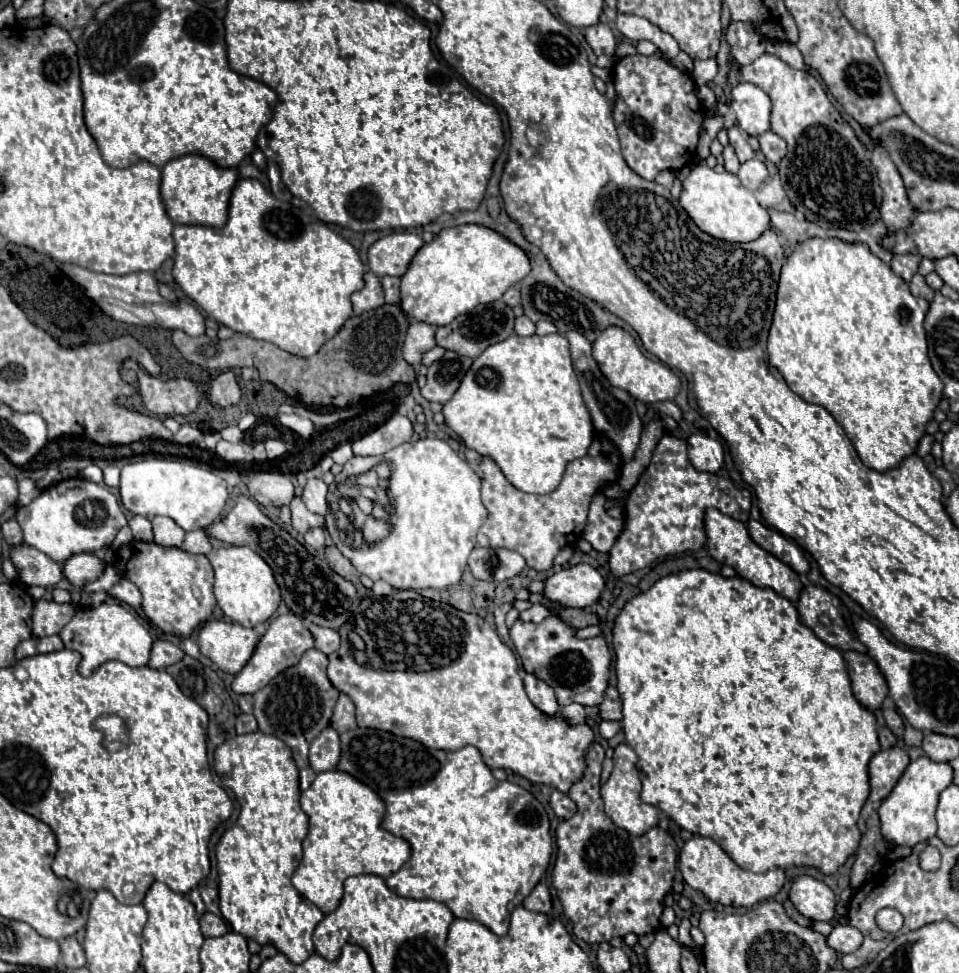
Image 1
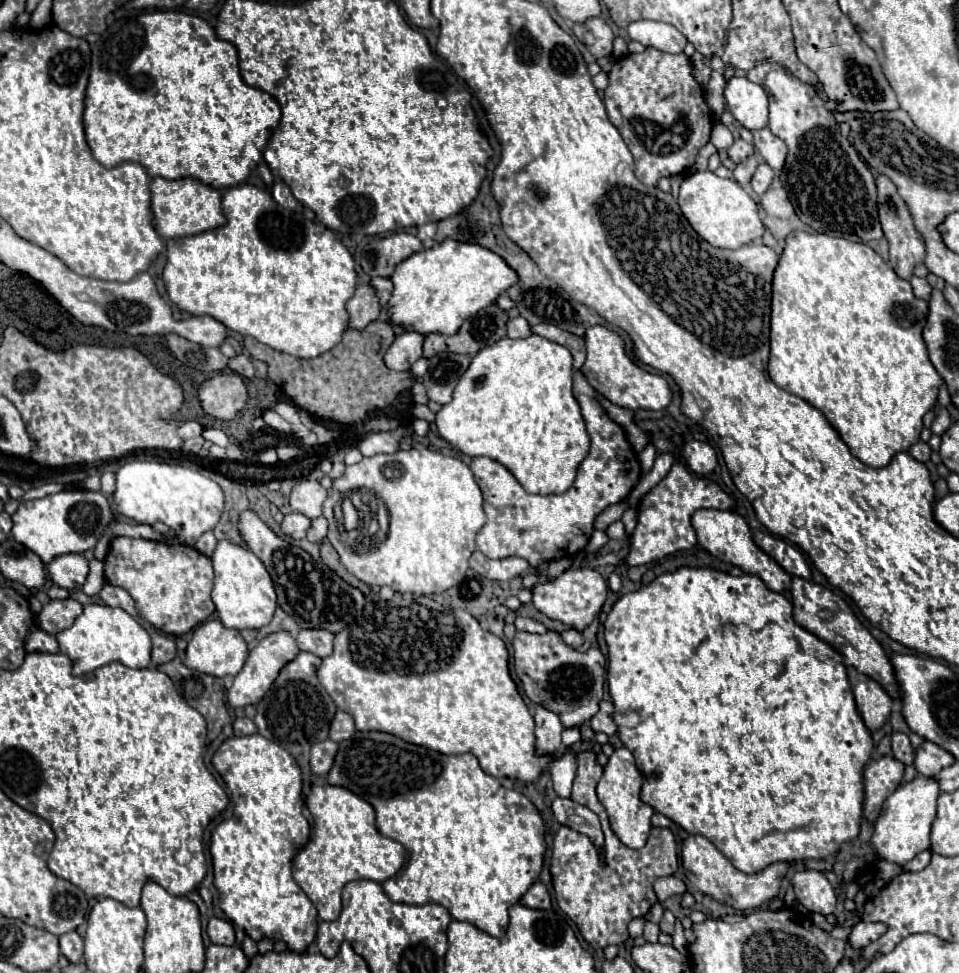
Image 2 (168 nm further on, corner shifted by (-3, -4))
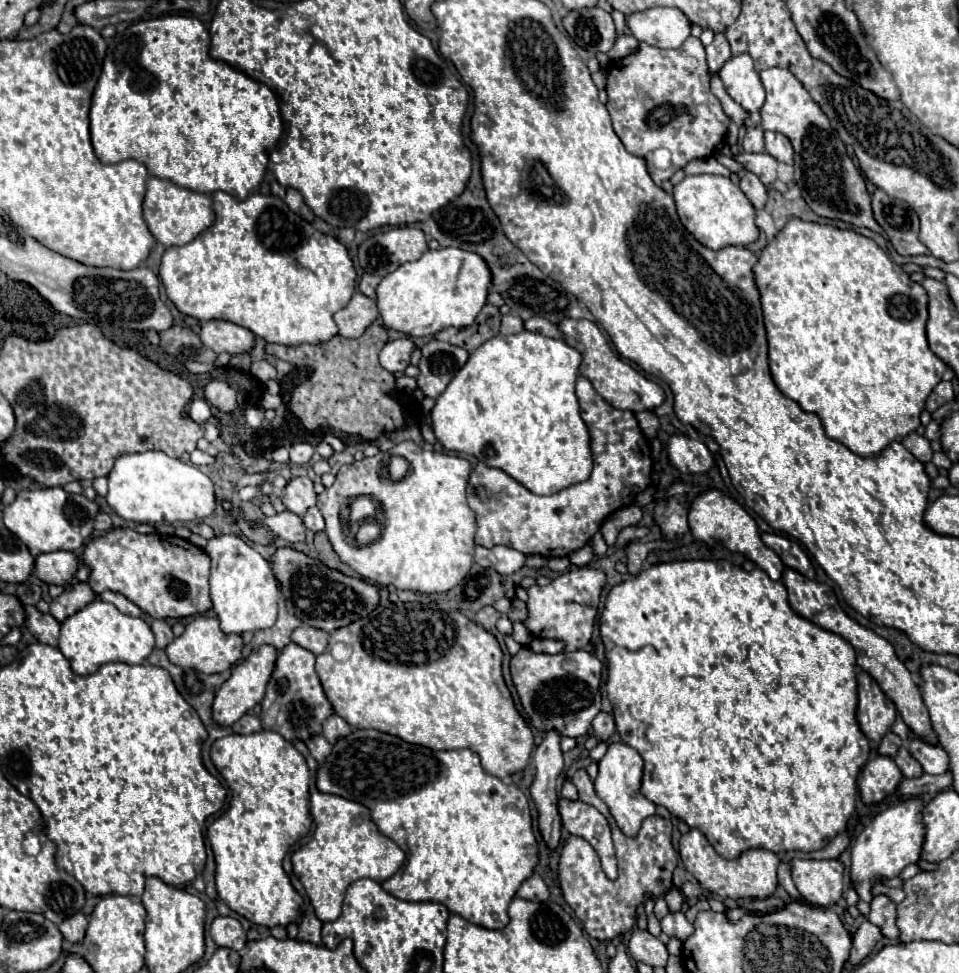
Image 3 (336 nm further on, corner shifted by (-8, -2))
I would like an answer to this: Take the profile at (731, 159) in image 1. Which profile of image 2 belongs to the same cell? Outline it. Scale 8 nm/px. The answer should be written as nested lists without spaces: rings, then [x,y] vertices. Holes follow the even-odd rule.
[[[737,138],[737,140],[733,142],[733,146],[731,146],[727,152],[729,152],[729,158],[731,158],[731,160],[737,164],[737,162],[745,160],[747,156],[755,154],[755,148],[753,148],[753,144],[745,142],[743,138]]]

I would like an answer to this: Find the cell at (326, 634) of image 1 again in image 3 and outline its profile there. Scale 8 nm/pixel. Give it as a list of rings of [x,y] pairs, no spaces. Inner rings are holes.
[[[300,626],[296,628],[296,632],[292,632],[290,640],[306,650],[310,650],[312,654],[322,654],[328,646],[328,632],[312,628],[312,626]]]

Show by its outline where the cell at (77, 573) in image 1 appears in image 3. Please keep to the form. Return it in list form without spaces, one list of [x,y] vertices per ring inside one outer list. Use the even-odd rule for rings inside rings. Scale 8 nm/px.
[[[46,552],[34,560],[34,576],[46,584],[70,584],[78,568],[78,560],[72,552]]]

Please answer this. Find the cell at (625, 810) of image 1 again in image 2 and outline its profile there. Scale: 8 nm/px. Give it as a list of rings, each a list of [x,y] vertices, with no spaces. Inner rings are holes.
[[[617,748],[613,752],[613,756],[609,758],[609,762],[603,770],[603,776],[597,784],[597,796],[609,814],[611,828],[617,834],[617,838],[629,848],[643,848],[649,838],[649,832],[651,832],[653,808],[647,806],[645,802],[641,802],[641,798],[639,798],[641,782],[643,782],[643,776],[635,766],[633,754],[627,748]]]

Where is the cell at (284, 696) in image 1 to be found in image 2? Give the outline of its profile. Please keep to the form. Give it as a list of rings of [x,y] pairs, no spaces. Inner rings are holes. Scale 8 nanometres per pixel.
[[[299,652],[295,660],[291,660],[277,676],[269,692],[263,696],[263,700],[257,704],[257,716],[255,724],[259,728],[259,734],[267,740],[283,746],[287,752],[293,754],[297,764],[301,766],[303,774],[311,774],[309,770],[309,750],[315,742],[329,738],[329,726],[331,718],[337,712],[335,702],[327,694],[327,690],[321,686],[317,678],[317,668],[321,666],[321,658],[311,652]]]

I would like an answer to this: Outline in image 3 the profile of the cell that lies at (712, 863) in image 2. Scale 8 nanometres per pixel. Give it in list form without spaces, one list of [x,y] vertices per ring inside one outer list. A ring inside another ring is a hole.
[[[690,830],[686,832],[680,842],[678,842],[678,852],[682,858],[684,868],[698,880],[700,888],[708,894],[718,894],[720,898],[768,898],[774,894],[778,880],[776,880],[776,870],[780,864],[778,854],[764,850],[764,848],[752,848],[740,854],[740,858],[726,860],[716,850],[710,846],[706,836],[700,830]]]

